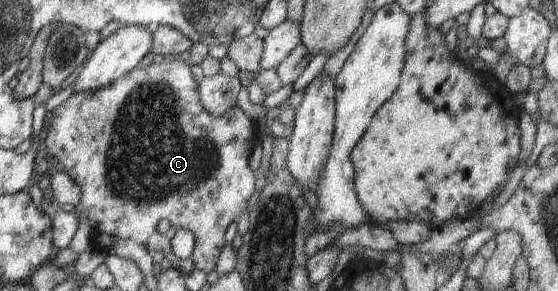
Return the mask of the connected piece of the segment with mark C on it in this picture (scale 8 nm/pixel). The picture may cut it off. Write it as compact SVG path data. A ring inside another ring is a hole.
M175 59L173 62L153 63L141 69L135 67L126 75L115 79L106 87L97 89L95 92L74 92L64 103L53 109L50 127L45 139L45 146L49 154L62 162L65 167L64 171L70 175L72 182L80 186L80 203L75 210L84 210L87 213L92 235L102 234L118 237L121 240L134 240L152 253L162 251L164 257L172 264L172 268L182 271L184 275L189 274L192 270L200 270L208 274L215 269L218 256L225 245L224 233L226 233L228 225L232 221L241 221L242 215L246 213L246 202L255 193L254 184L256 183L256 175L248 166L248 161L254 149L254 139L258 136L258 133L254 131L256 127L252 125L252 120L237 105L232 106L221 116L210 115L203 108L203 103L199 98L199 86L190 69L191 66L188 63L179 59ZM164 220L168 220L171 227L168 231L160 233L157 226ZM180 228L190 230L195 239L194 251L185 260L178 259L171 248L172 236Z

